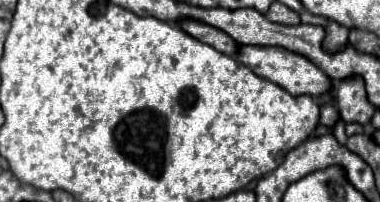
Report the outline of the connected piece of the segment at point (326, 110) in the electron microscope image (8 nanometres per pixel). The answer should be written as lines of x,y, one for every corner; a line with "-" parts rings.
322,105
322,107
320,107
320,123
322,123
322,125
332,127
338,119
340,119
340,115
338,115
338,111
336,111
334,105

